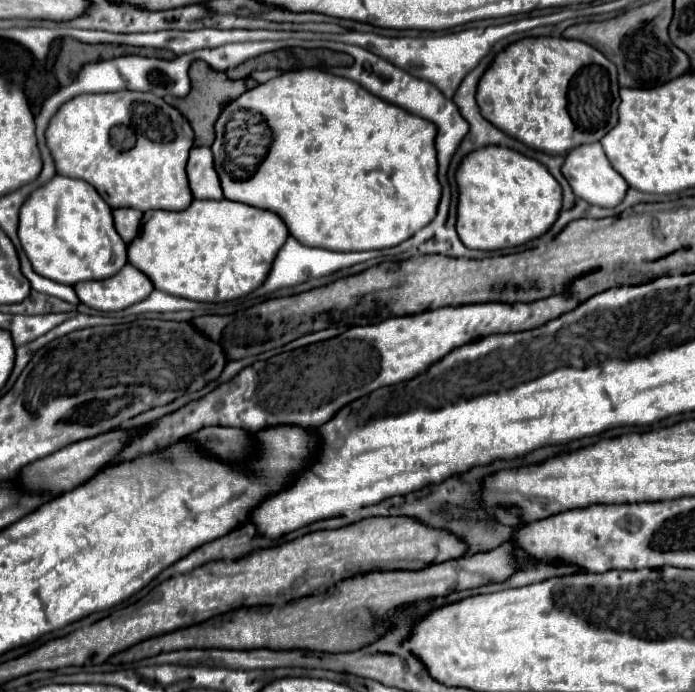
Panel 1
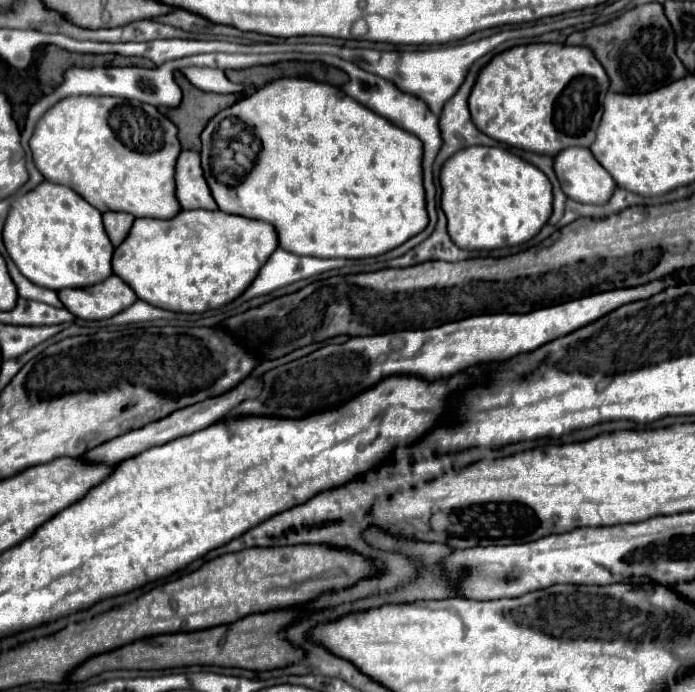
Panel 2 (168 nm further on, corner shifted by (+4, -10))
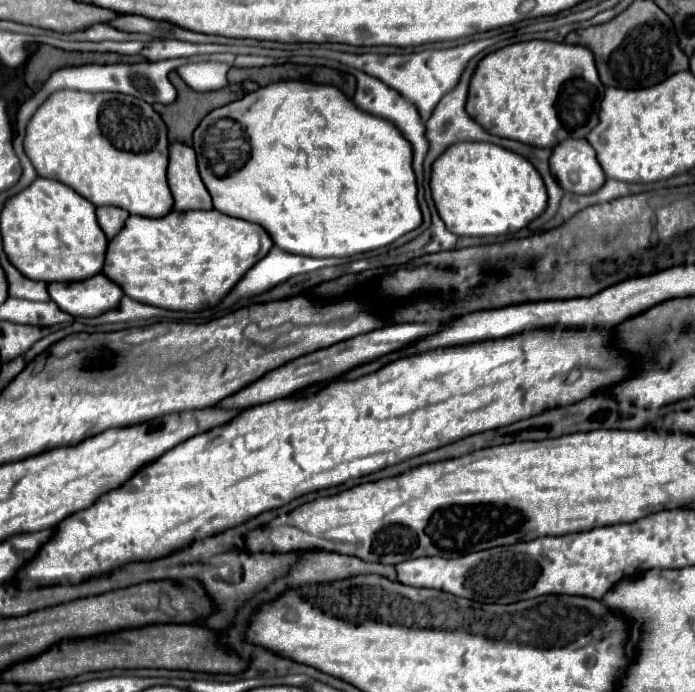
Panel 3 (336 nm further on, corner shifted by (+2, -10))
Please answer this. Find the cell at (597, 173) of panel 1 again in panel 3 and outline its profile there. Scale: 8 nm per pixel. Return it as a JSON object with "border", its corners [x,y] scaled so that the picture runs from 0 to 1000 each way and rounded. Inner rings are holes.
{"border":[[[816,201],[801,207],[790,227],[793,253],[813,276],[856,276],[868,267],[871,250],[862,241],[856,215],[842,201]]]}

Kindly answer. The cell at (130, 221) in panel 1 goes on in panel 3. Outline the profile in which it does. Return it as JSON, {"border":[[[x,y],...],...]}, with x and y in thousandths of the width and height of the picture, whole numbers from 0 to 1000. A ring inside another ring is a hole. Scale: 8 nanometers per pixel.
{"border":[[[140,299],[137,311],[140,311],[140,322],[154,345],[163,345],[177,331],[180,316],[186,314],[186,308],[174,299]]]}

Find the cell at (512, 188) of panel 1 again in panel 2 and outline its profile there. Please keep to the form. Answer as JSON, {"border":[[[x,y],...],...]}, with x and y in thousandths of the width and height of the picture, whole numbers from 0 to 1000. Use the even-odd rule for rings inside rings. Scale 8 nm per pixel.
{"border":[[[675,212],[675,218],[660,218],[658,224],[652,224],[652,230],[646,230],[646,236],[640,236],[632,262],[637,270],[635,299],[646,319],[646,340],[663,360],[704,363],[758,351],[781,331],[796,305],[793,264],[784,250],[721,212]]]}

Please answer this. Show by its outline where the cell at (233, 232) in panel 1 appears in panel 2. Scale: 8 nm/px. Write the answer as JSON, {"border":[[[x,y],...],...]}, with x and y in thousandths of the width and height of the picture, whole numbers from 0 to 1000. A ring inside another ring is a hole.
{"border":[[[295,302],[260,305],[255,314],[249,314],[243,319],[235,319],[235,316],[194,316],[180,351],[174,351],[174,357],[168,357],[165,366],[163,366],[163,395],[168,395],[180,409],[186,409],[186,415],[191,415],[191,421],[197,423],[200,432],[209,432],[212,438],[220,438],[223,444],[237,444],[237,447],[258,449],[258,452],[295,452],[301,447],[312,447],[312,444],[321,444],[321,441],[338,435],[364,409],[373,389],[384,380],[387,368],[399,360],[399,354],[401,354],[401,348],[399,348],[396,328],[381,322],[381,319],[355,316],[355,314],[347,314],[347,311],[329,311],[329,308],[321,308],[315,302],[312,305],[295,305]]]}

